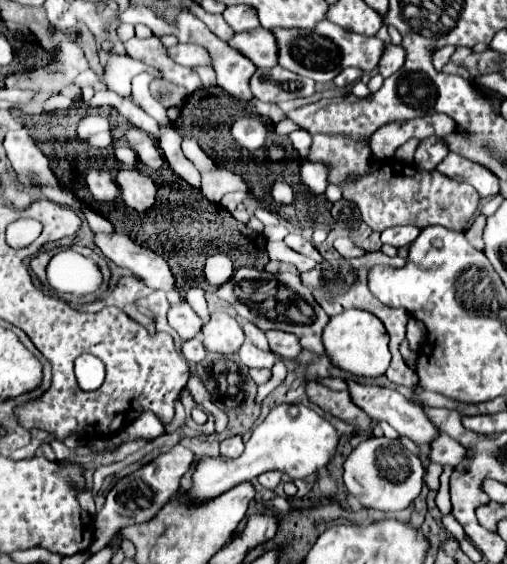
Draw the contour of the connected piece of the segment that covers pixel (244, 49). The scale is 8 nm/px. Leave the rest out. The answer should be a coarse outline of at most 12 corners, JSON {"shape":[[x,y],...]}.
{"shape":[[265,27],[235,33],[229,45],[257,67],[277,63],[277,39]]}

